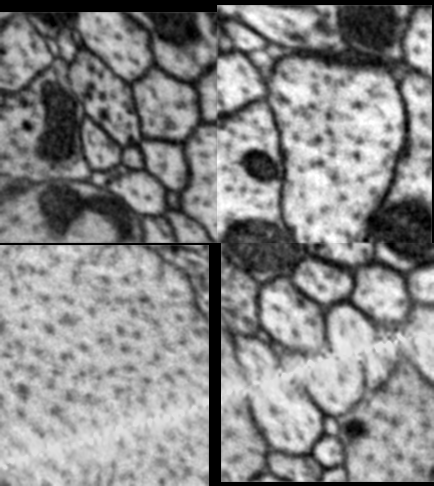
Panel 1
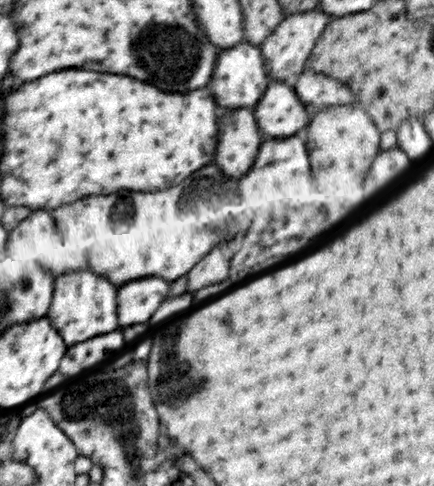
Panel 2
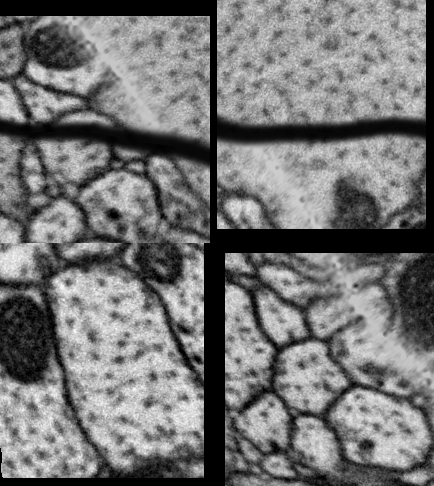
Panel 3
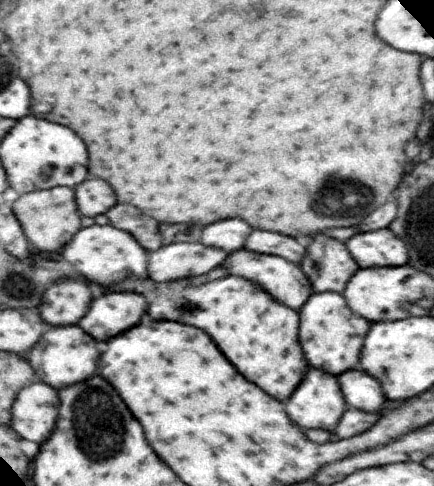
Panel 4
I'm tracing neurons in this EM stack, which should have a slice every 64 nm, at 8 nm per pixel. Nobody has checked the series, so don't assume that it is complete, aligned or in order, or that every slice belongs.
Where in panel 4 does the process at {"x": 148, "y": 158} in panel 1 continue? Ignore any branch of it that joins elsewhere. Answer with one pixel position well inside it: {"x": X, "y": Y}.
{"x": 283, "y": 280}

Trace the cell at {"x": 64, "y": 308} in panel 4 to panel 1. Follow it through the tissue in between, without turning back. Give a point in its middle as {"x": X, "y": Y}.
{"x": 347, "y": 331}

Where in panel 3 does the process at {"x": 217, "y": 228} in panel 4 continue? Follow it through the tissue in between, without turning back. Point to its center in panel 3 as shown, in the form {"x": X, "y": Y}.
{"x": 246, "y": 217}

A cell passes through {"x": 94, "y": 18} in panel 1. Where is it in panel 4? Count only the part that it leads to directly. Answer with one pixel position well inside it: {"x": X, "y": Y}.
{"x": 405, "y": 359}

